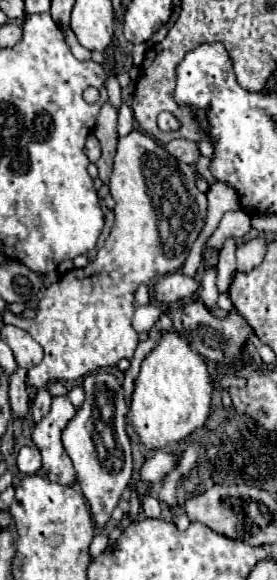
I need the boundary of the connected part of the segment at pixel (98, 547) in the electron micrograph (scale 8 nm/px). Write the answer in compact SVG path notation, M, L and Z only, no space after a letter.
M95 534L95 536L93 536L93 542L91 542L91 546L89 546L91 558L95 560L95 558L105 550L105 546L107 546L107 536L103 536L103 534Z

